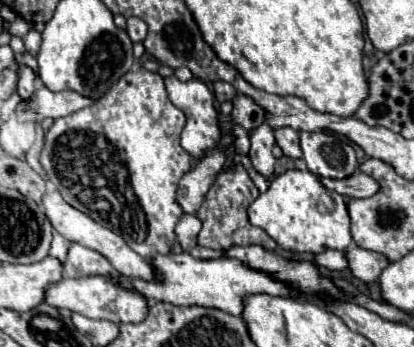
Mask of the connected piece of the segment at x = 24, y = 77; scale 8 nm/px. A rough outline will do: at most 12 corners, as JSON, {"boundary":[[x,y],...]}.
{"boundary":[[23,67],[19,85],[21,99],[31,97],[35,91],[35,71]]}

